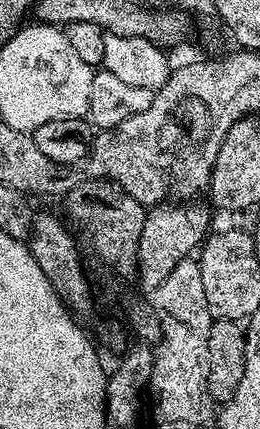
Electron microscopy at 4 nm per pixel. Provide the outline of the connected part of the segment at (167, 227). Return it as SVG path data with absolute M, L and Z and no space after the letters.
M161 203L153 205L145 212L144 226L140 236L140 255L138 258L139 292L151 295L170 275L179 261L191 258L204 243L204 238L210 232L212 217L208 214L209 206L196 205L200 203Z

